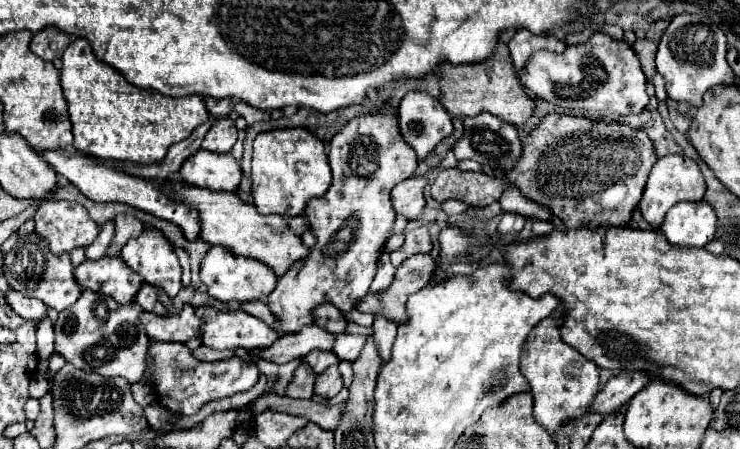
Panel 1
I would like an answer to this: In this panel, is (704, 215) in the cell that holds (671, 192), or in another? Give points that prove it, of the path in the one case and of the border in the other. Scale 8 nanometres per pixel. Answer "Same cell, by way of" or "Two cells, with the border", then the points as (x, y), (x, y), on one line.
Two cells, with the border (660, 227), (663, 224), (667, 211), (669, 211), (669, 209), (671, 209), (673, 205), (682, 202), (695, 202), (703, 200)

